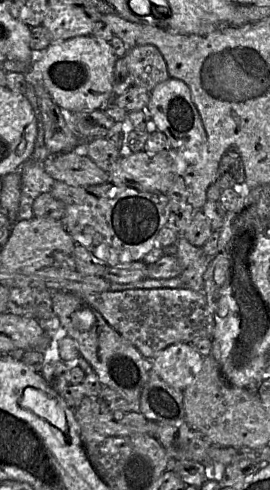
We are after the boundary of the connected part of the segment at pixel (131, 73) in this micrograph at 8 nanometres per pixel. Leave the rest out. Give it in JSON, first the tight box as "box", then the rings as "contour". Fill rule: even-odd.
{"box":[109,36,169,97],"contour":[[[116,36],[109,43],[118,58],[114,68],[113,97],[125,93],[130,86],[151,91],[169,78],[166,62],[155,46],[140,45],[128,49]]]}

